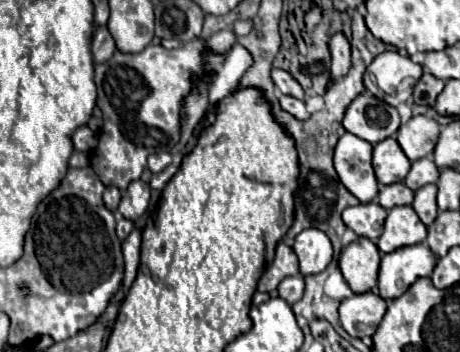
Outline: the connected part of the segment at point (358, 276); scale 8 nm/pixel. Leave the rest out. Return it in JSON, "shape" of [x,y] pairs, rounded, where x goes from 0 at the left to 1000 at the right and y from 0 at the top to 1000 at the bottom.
{"shape":[[[776,676],[746,705],[746,722],[737,733],[737,767],[746,773],[759,818],[772,835],[789,835],[820,813],[826,744],[824,705],[802,676]]]}

